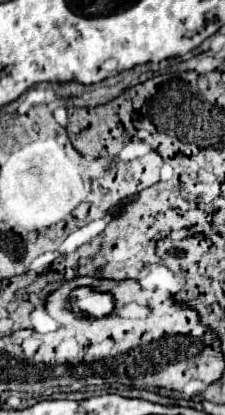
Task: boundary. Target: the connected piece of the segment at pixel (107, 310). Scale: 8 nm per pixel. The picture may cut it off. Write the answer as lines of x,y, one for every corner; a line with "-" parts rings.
77,287
71,291
67,309
73,311
77,317
89,315
89,317
101,319
115,313
115,299
113,299
113,293
109,291
99,291
93,287

